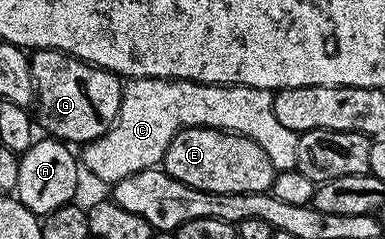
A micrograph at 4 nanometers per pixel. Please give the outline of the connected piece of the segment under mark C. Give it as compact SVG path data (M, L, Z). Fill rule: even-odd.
M132 79L124 86L121 109L117 113L117 121L101 137L86 144L81 151L81 163L87 167L106 185L114 185L125 177L133 177L133 173L141 173L150 167L158 168L165 157L165 149L169 149L169 141L177 137L181 129L190 127L208 127L218 131L234 131L237 135L249 137L249 141L257 141L269 161L273 161L276 172L293 171L297 165L297 141L300 132L281 125L277 113L273 113L274 94L256 87L237 87L218 83L194 83L188 79Z

